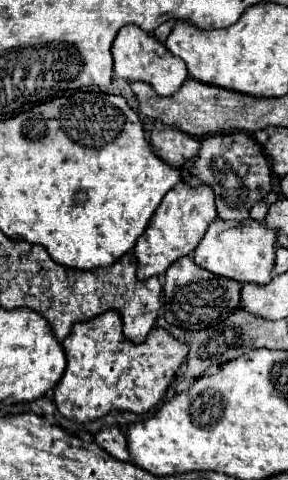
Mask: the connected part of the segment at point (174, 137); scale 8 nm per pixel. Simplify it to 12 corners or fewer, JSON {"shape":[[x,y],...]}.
{"shape":[[156,125],[150,143],[164,163],[182,167],[200,149],[198,139]]}

